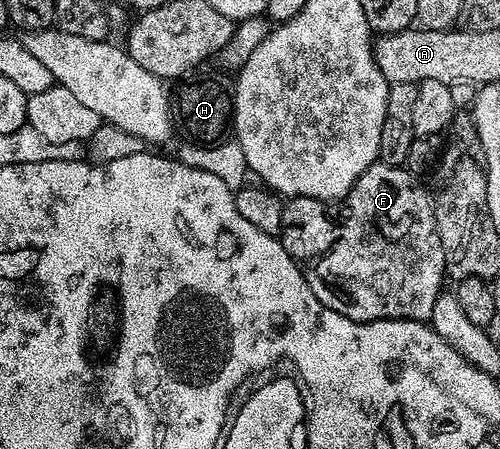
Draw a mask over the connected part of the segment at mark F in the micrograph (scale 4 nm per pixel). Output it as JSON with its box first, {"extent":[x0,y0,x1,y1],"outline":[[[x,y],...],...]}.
{"extent":[278,162,445,324],"outline":[[[377,162],[368,167],[360,175],[358,182],[354,182],[354,186],[350,191],[335,202],[325,202],[318,198],[306,198],[305,196],[293,196],[285,203],[284,213],[282,214],[282,228],[278,233],[278,239],[283,244],[285,253],[295,258],[296,263],[300,265],[300,269],[304,271],[306,282],[310,286],[310,290],[314,290],[314,294],[316,295],[317,304],[330,306],[330,310],[334,310],[351,320],[356,320],[359,324],[365,324],[371,320],[431,321],[434,302],[438,302],[440,293],[445,287],[444,251],[442,250],[442,238],[438,234],[436,215],[432,209],[432,198],[429,189],[425,185],[423,188],[407,172],[408,170],[404,166]]]}

